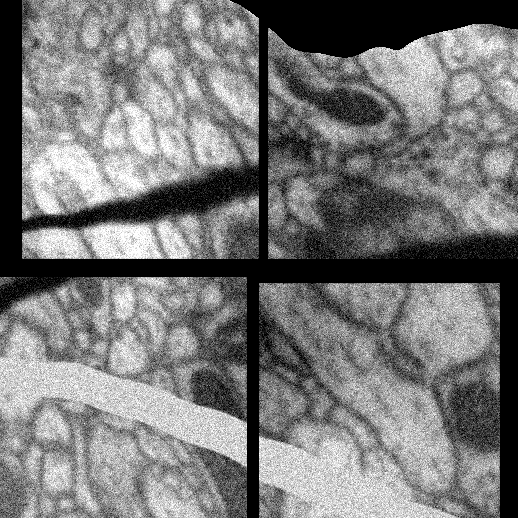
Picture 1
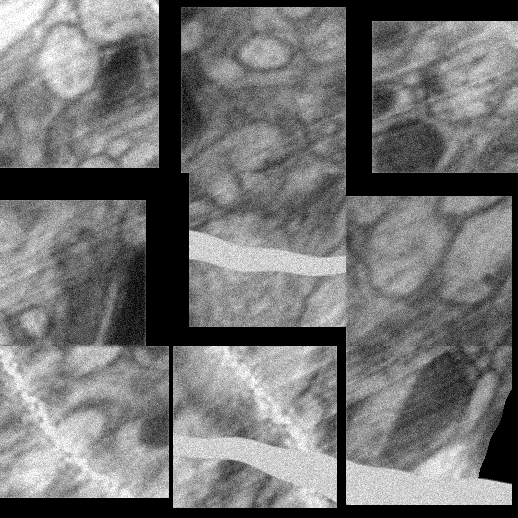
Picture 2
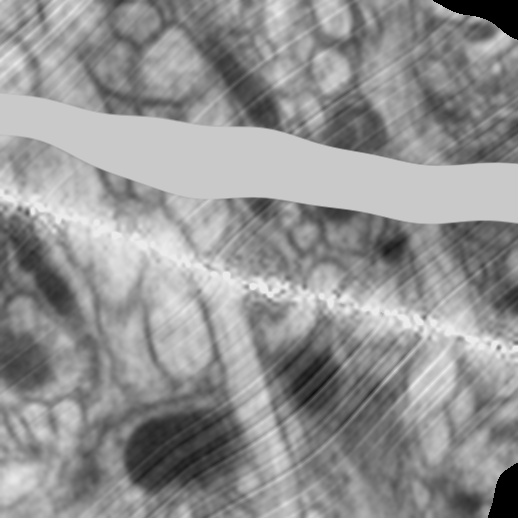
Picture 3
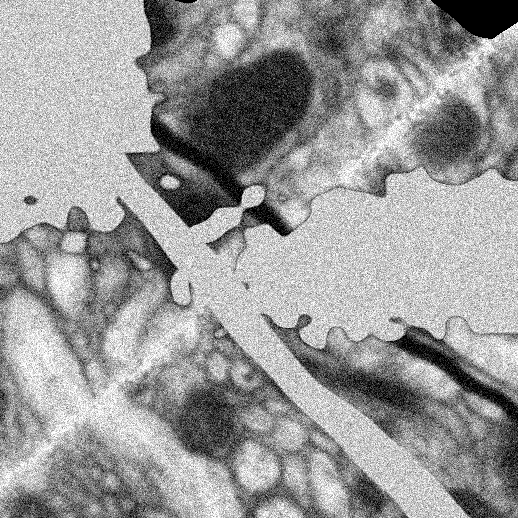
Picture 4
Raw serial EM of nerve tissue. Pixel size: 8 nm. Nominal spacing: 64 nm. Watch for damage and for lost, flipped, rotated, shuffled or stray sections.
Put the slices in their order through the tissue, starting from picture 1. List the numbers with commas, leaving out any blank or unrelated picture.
1, 2, 3, 4

